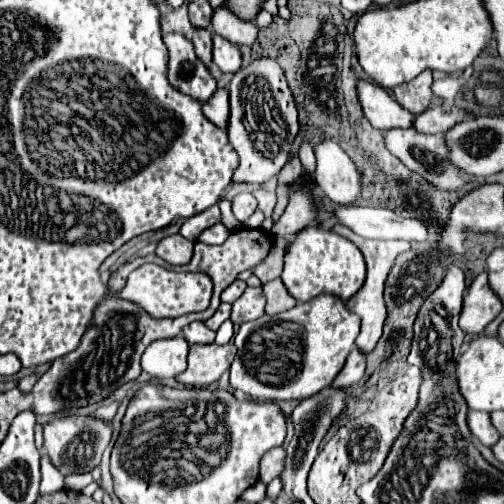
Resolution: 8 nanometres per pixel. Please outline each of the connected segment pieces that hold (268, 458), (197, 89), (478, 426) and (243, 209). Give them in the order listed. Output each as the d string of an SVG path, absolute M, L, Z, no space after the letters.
M280 446L280 448L270 450L270 452L262 458L262 462L260 462L260 480L262 480L264 484L270 484L270 482L282 472L282 468L284 468L284 456L286 456L286 452L284 452L284 448Z
M164 34L164 42L170 52L170 84L194 100L208 100L216 90L216 80L204 62L196 56L194 44L182 34Z
M468 412L468 428L470 432L484 444L484 446L494 446L500 434L496 428L490 424L490 414L488 412Z
M242 192L232 198L232 212L238 222L248 220L254 210L256 210L256 198L250 192Z

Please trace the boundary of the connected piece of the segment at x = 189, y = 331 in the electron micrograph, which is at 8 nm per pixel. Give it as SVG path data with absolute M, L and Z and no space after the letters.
M192 322L182 328L182 336L188 340L188 344L210 344L214 342L216 332L208 330L204 322Z

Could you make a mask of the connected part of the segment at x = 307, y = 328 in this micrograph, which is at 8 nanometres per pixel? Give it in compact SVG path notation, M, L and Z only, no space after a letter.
M316 296L316 300L296 304L294 308L278 314L264 314L258 320L240 324L240 330L234 338L236 358L230 368L230 384L244 392L252 400L304 400L306 396L314 396L326 386L332 384L336 374L342 370L346 356L354 348L354 340L360 332L360 318L346 310L342 300L336 296Z

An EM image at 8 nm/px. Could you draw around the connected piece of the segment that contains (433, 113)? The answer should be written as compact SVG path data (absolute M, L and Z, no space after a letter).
M442 104L436 108L428 108L414 118L414 128L424 134L444 134L446 128L464 120L464 110L452 104Z

